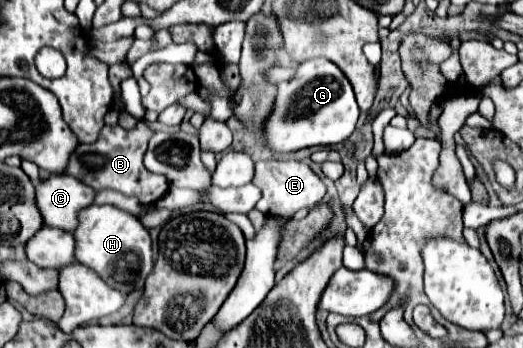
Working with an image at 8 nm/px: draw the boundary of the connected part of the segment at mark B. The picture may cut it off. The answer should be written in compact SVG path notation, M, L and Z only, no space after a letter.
M143 121L137 123L133 131L125 131L119 125L105 125L99 133L99 139L91 145L77 145L77 149L69 155L69 163L63 173L79 179L81 183L93 187L95 191L113 189L125 197L137 197L145 205L157 203L169 189L167 179L163 175L151 173L143 165L143 153L151 139L151 131Z

